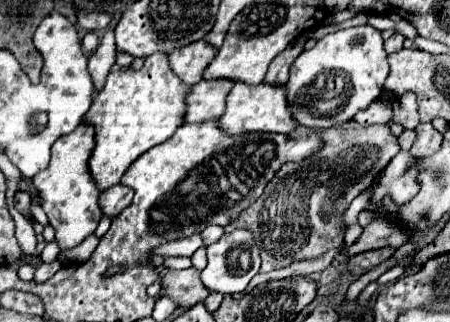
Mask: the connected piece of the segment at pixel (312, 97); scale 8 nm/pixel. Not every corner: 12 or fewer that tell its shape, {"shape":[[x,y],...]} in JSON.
{"shape":[[379,29],[329,33],[291,65],[291,113],[315,129],[381,97]]}

